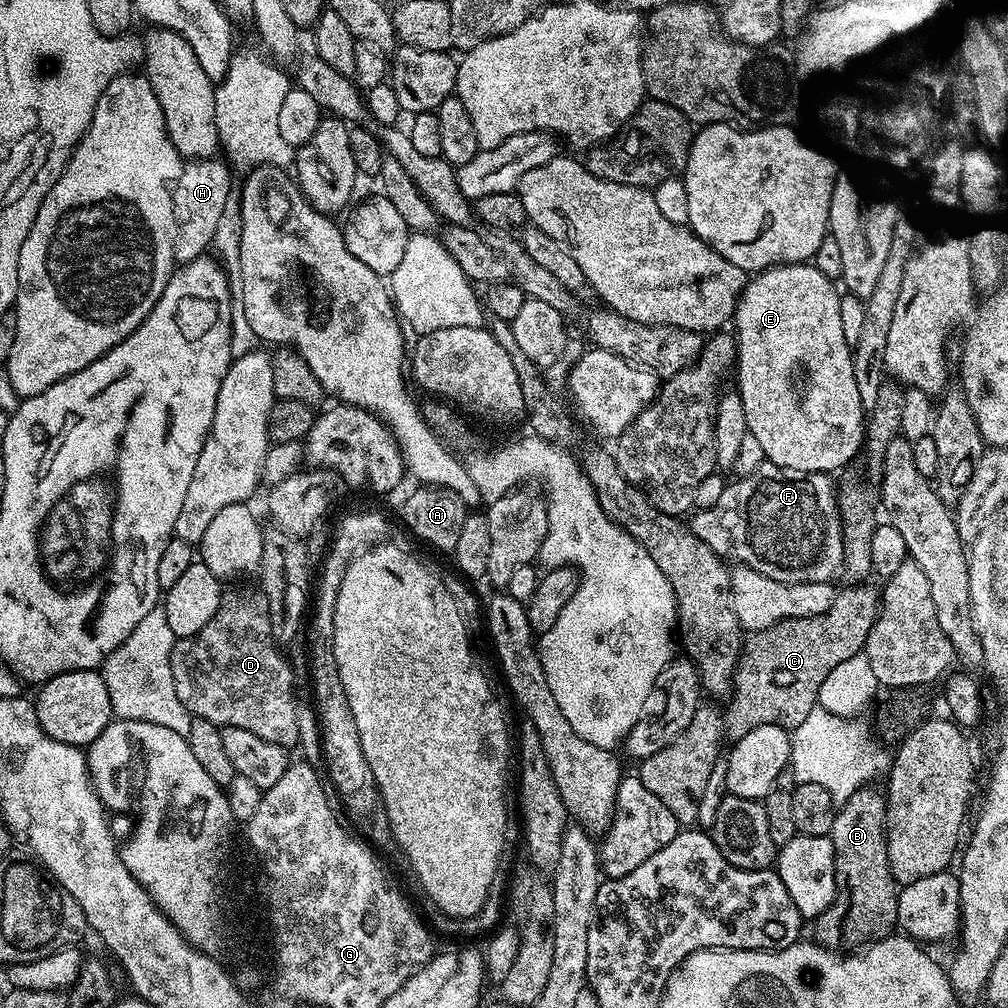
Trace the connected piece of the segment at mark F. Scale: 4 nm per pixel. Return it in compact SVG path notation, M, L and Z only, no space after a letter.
M765 462L758 466L758 470L754 470L754 474L742 476L725 483L722 490L722 498L718 498L718 502L714 502L714 506L701 508L695 514L697 516L690 520L692 533L706 546L710 546L710 550L714 550L716 555L721 558L727 558L729 561L736 560L732 562L735 562L737 565L756 570L758 574L766 574L766 578L774 578L774 582L782 582L783 584L822 582L826 584L835 581L835 576L838 576L838 573L844 567L844 531L840 521L838 488L834 483L833 477L823 472L791 472L785 468L779 468L777 464Z

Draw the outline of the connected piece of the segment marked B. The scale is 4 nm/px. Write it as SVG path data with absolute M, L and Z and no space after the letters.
M876 786L859 788L836 809L832 845L836 863L836 897L821 916L816 917L815 943L833 950L839 944L864 946L893 935L897 927L898 885L890 870L888 857L888 801Z

